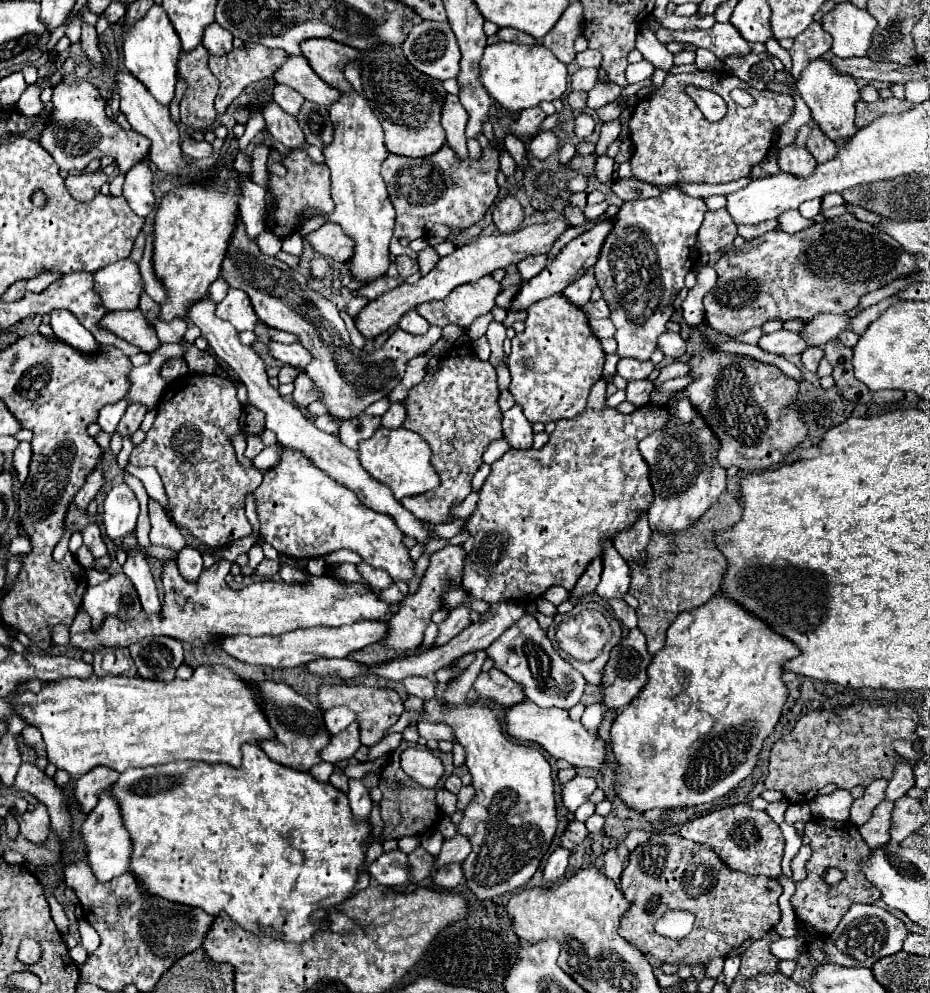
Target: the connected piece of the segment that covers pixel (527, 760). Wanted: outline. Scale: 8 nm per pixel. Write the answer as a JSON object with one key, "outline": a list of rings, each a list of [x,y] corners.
{"outline":[[[432,698],[424,702],[422,712],[404,710],[400,720],[390,728],[390,732],[402,732],[410,724],[418,722],[442,722],[450,726],[454,730],[454,736],[466,750],[466,766],[472,774],[472,784],[476,788],[476,796],[470,802],[470,806],[464,810],[462,824],[458,824],[458,832],[466,834],[472,842],[472,852],[464,860],[464,876],[468,888],[474,892],[476,898],[488,900],[526,886],[528,880],[538,870],[542,856],[548,854],[558,828],[552,766],[538,748],[514,744],[514,740],[510,740],[510,736],[504,732],[502,722],[498,720],[498,716],[494,714],[494,710],[486,700],[476,700],[472,704],[470,702],[446,704],[440,698]]]}

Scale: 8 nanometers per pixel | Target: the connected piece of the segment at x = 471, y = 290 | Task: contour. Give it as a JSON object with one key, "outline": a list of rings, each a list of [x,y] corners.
{"outline":[[[484,276],[478,282],[454,288],[448,298],[424,302],[416,310],[430,324],[444,328],[446,324],[458,324],[468,328],[478,316],[488,314],[496,306],[496,298],[502,292],[502,284],[492,276]]]}

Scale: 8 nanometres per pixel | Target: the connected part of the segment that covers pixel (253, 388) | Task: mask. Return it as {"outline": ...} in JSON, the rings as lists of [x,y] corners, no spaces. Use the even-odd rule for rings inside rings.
{"outline":[[[206,294],[204,298],[200,298],[194,306],[190,306],[188,310],[188,320],[200,328],[202,336],[208,340],[210,348],[214,350],[214,354],[218,356],[218,360],[228,366],[234,376],[246,384],[248,388],[248,404],[262,410],[266,414],[266,428],[272,430],[276,436],[278,436],[278,442],[286,448],[292,448],[296,452],[302,452],[304,456],[308,456],[308,460],[312,460],[312,464],[316,464],[318,468],[322,468],[332,480],[344,484],[346,488],[350,488],[352,492],[356,492],[356,496],[372,510],[378,510],[378,512],[384,512],[388,516],[392,516],[398,524],[398,528],[406,534],[406,536],[414,536],[418,542],[424,542],[428,538],[428,530],[424,528],[424,524],[420,520],[416,520],[412,516],[412,512],[408,512],[406,508],[402,508],[400,502],[396,502],[396,498],[392,496],[390,488],[376,482],[360,464],[358,460],[358,454],[350,448],[346,448],[338,436],[334,434],[326,434],[322,430],[318,430],[302,412],[296,404],[290,404],[286,400],[282,400],[280,392],[276,388],[272,388],[268,384],[268,374],[266,374],[266,366],[262,362],[262,358],[250,348],[250,346],[244,346],[240,344],[238,340],[238,332],[236,328],[230,324],[230,322],[224,322],[220,320],[216,314],[216,302]]]}

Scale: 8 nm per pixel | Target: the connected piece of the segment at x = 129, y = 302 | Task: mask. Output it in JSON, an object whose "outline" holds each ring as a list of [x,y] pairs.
{"outline":[[[124,258],[94,272],[96,292],[108,310],[136,310],[144,292],[140,266],[132,258]]]}

